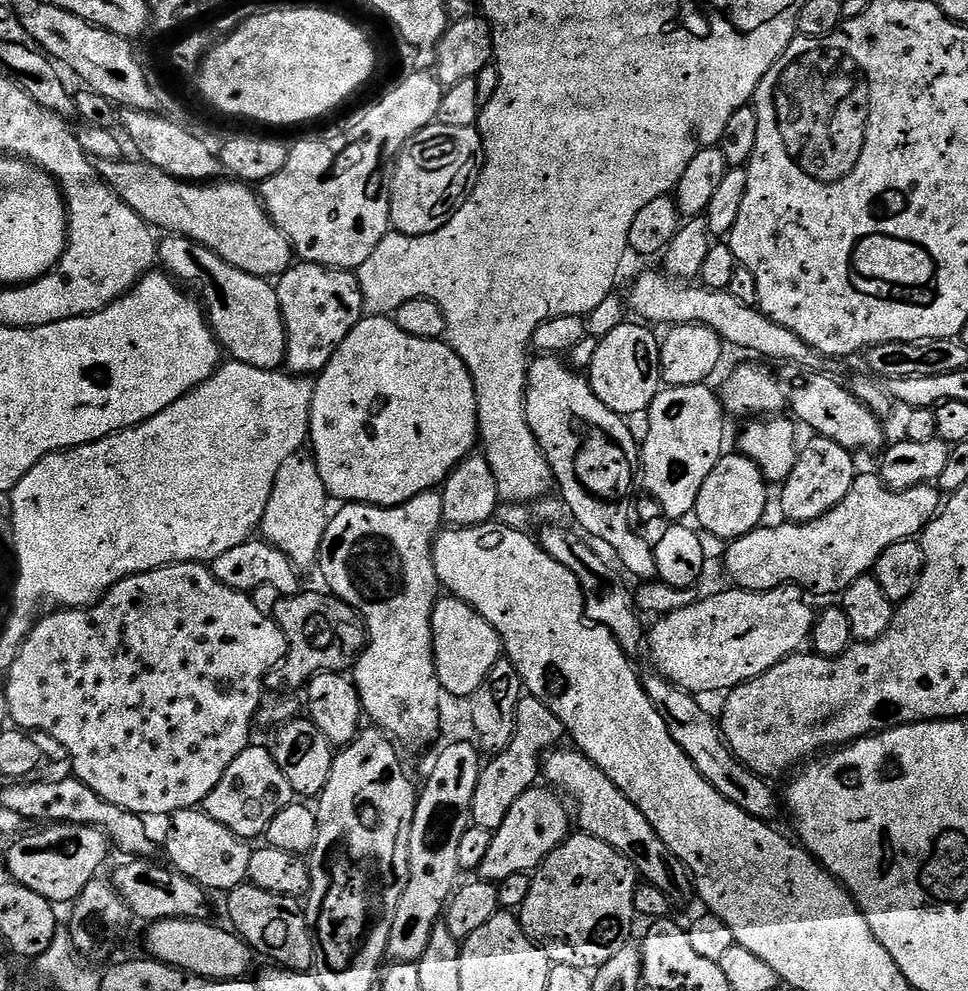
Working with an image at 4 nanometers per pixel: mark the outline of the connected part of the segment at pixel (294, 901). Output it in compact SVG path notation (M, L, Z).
M245 882L227 893L226 900L227 923L231 931L242 937L257 957L265 956L273 965L288 968L292 972L313 971L316 963L316 942L305 909L297 897L274 894L270 890L254 886L251 882Z

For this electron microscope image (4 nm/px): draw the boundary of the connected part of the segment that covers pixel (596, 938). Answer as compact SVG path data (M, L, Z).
M569 835L541 862L532 876L530 895L518 909L518 919L533 944L544 949L553 964L578 966L595 970L601 968L618 950L629 947L632 923L638 920L634 906L634 894L638 887L636 867L614 846L593 836Z

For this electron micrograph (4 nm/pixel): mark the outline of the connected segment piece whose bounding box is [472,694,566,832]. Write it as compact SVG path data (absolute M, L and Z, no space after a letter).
M527 694L521 695L512 741L480 769L472 803L473 825L491 832L502 826L502 822L506 822L506 814L510 814L510 806L514 806L514 802L518 802L518 798L522 798L522 794L526 794L541 779L542 757L555 749L561 743L559 740L565 739L565 736L562 722L558 722L558 714L554 714L546 702Z

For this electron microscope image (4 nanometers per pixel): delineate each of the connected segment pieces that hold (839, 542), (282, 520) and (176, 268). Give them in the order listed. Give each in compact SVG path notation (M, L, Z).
M857 475L854 486L850 486L850 494L846 494L846 498L838 502L838 506L831 508L825 516L805 524L780 522L777 528L761 526L750 534L739 536L727 545L722 566L728 571L735 587L751 592L765 592L782 588L786 584L795 584L809 593L817 592L820 596L832 596L835 592L836 595L842 594L858 578L869 575L875 569L886 546L919 537L941 508L942 493L939 487L932 484L896 492L887 487L879 475Z
M297 454L286 458L278 470L278 478L274 478L274 490L270 490L270 502L266 502L266 514L262 518L259 531L263 539L272 544L282 554L289 556L297 569L305 570L317 563L320 559L322 538L326 534L326 526L330 519L330 497L326 486L322 482L322 474L318 474L318 466L311 455Z
M168 234L163 239L158 244L158 260L161 265L164 263L163 271L175 277L185 289L191 290L193 293L200 292L196 294L198 294L198 299L208 317L208 324L216 335L221 349L227 355L229 352L232 360L242 362L246 366L254 366L258 370L275 372L283 369L286 364L288 335L275 287L263 276L246 274L246 270L238 270L234 266L230 266L225 260L220 260L218 254L214 254L206 246L202 246L190 238Z

